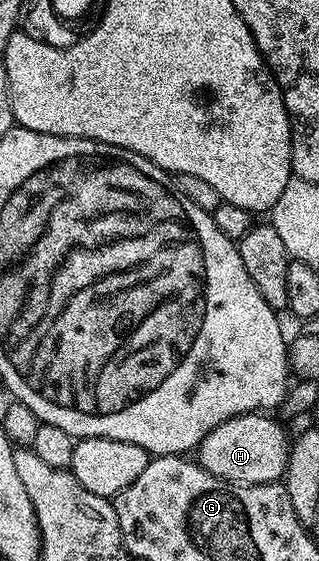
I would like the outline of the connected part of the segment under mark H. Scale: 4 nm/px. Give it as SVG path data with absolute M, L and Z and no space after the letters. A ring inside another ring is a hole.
M245 413L220 423L196 449L197 462L211 475L238 484L267 484L278 481L289 458L286 429L264 413Z

